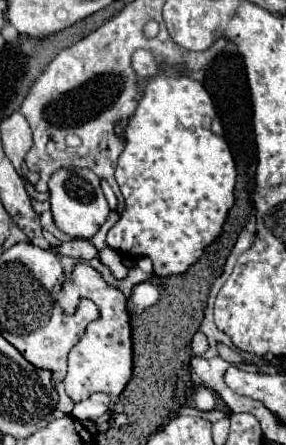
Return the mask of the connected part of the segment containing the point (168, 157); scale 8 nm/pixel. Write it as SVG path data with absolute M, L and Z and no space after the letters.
M158 74L156 78L152 78L152 82L146 86L142 98L140 98L140 104L136 108L136 112L132 114L128 126L126 126L126 146L118 158L118 166L116 166L116 182L120 186L120 192L124 196L124 212L120 214L118 222L108 230L108 236L106 236L106 242L112 250L116 250L118 254L122 256L132 256L132 258L142 258L142 256L148 256L154 264L154 272L158 276L172 276L172 274L184 274L184 270L188 270L188 266L192 266L192 262L196 262L196 258L200 258L200 254L204 254L204 250L216 240L216 234L220 234L222 226L224 226L224 220L228 216L228 210L232 208L234 204L234 184L236 184L236 166L234 166L234 158L232 158L232 152L226 144L224 138L212 134L210 130L210 124L216 116L216 110L214 110L214 104L212 104L212 98L210 94L206 92L206 88L188 78L188 76L166 76L166 74Z

